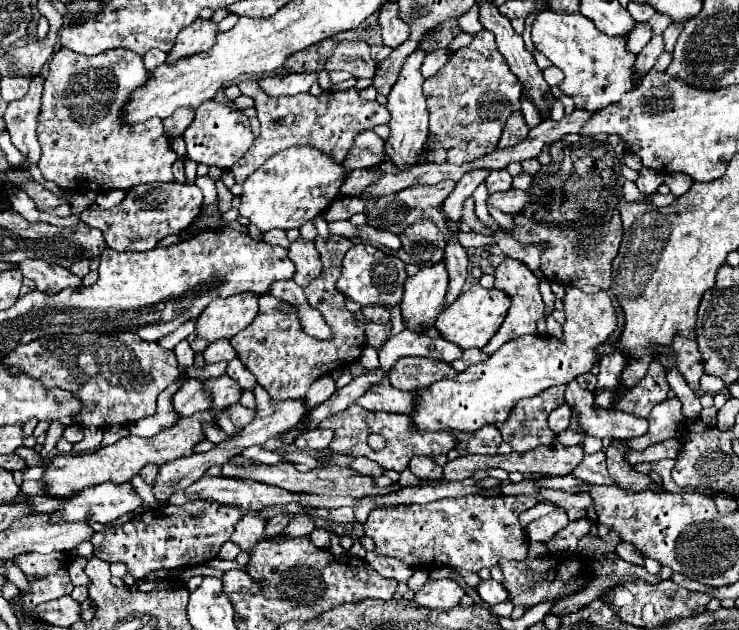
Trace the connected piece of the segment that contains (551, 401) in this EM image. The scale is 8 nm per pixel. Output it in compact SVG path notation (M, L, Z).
M565 386L547 388L533 398L519 400L509 414L505 424L497 424L503 442L511 444L513 452L529 452L537 446L549 446L555 440L555 434L547 426L549 412L565 402Z

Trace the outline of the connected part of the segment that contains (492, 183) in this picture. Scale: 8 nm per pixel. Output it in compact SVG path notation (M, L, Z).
M495 170L487 176L487 192L495 194L495 192L507 192L511 190L511 174L507 170Z

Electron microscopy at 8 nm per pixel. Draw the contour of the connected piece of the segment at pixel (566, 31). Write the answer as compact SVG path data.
M539 12L531 26L531 40L535 48L553 62L553 66L563 70L565 78L559 88L573 98L575 108L599 112L619 102L621 96L637 88L643 78L643 74L635 72L637 54L627 50L627 36L607 36L579 12Z

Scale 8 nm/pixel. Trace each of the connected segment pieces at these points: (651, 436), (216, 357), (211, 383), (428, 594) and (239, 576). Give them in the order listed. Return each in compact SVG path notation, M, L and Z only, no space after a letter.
M667 398L657 404L649 414L649 432L641 438L629 438L627 446L631 450L645 450L653 444L669 440L681 430L685 424L685 416L681 412L679 398Z
M221 339L210 343L203 352L207 364L213 364L220 361L230 362L237 357L237 353L231 346L229 340Z
M225 374L225 376L219 376L219 378L215 378L215 380L207 380L207 382L205 382L205 388L207 388L207 390L211 392L211 396L213 396L213 408L215 408L215 410L239 402L239 398L241 398L241 394L243 394L241 386L239 386L233 378L229 378L227 374Z
M427 580L421 590L415 592L413 602L421 608L451 610L463 598L463 590L453 580Z
M231 570L231 572L225 572L223 576L223 590L227 594L231 592L251 592L251 594L257 594L261 592L261 584L257 580L253 580L247 572L241 572L241 570Z

